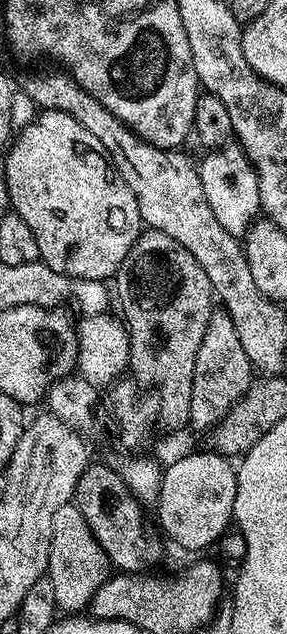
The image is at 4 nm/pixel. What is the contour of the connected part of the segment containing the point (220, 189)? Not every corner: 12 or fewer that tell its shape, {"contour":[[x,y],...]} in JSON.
{"contour":[[239,144],[199,159],[206,204],[243,236],[261,213],[256,169]]}

